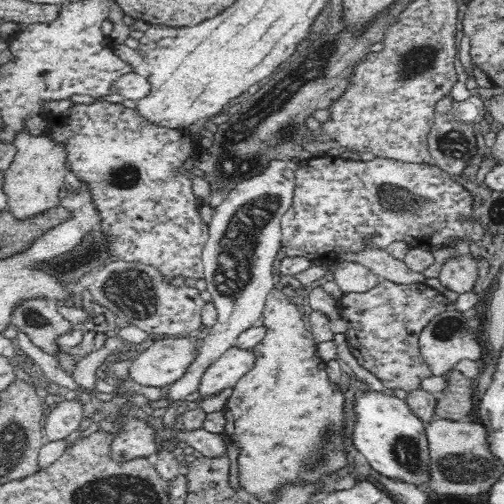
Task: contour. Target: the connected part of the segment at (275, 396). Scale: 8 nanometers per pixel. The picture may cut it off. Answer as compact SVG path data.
M278 290L271 292L262 308L262 316L264 339L250 350L250 355L254 356L254 366L236 383L223 411L227 420L224 433L241 449L238 462L242 487L266 495L278 484L284 484L274 480L316 480L344 466L344 395L332 391L332 383L326 374L327 362L317 353L317 343L306 327L298 306L290 302L290 298Z

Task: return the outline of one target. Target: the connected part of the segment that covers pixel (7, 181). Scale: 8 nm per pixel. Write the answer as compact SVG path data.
M26 129L14 132L12 142L17 152L10 166L4 170L2 191L7 196L7 207L11 216L26 222L46 214L64 202L70 191L64 180L66 159L64 159L64 151L54 147L48 137L30 135Z

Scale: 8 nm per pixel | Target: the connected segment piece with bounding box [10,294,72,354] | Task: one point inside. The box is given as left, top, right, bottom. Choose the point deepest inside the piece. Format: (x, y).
(36, 316)

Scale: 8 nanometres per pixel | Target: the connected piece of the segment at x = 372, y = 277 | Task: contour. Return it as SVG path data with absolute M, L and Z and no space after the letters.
M352 262L338 265L333 275L333 282L343 293L368 292L380 282L378 276L366 266Z

